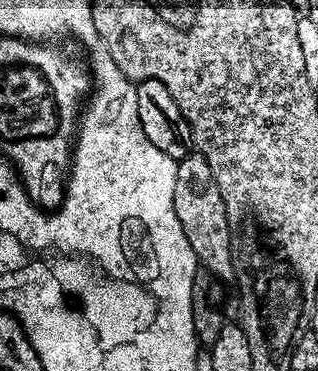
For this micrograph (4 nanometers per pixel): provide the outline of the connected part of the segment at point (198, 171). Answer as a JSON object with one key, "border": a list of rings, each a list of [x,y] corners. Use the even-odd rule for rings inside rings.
{"border":[[[196,151],[188,153],[177,163],[175,215],[179,219],[179,227],[183,227],[183,235],[187,235],[187,243],[191,243],[191,251],[195,251],[198,262],[216,280],[218,277],[218,282],[232,282],[235,278],[235,267],[223,195],[219,195],[219,183],[215,183],[215,175],[211,175],[207,159],[203,159],[203,155]]]}

